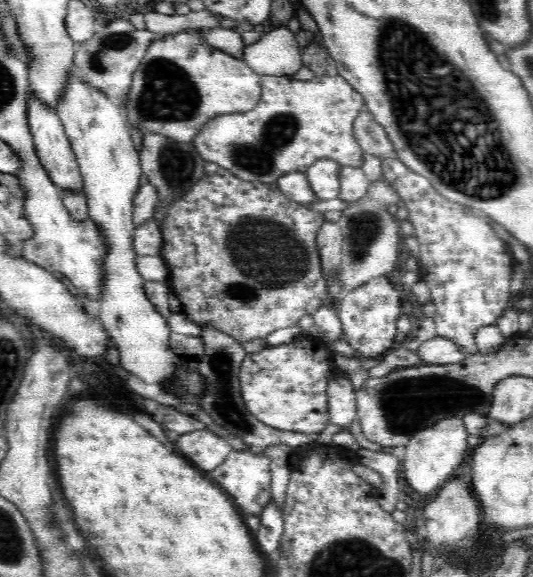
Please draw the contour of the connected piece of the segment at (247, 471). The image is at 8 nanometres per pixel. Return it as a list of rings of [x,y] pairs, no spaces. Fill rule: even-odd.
[[[233,450],[217,468],[207,472],[207,476],[228,493],[233,502],[243,510],[245,516],[261,517],[272,498],[269,457],[265,453]]]

